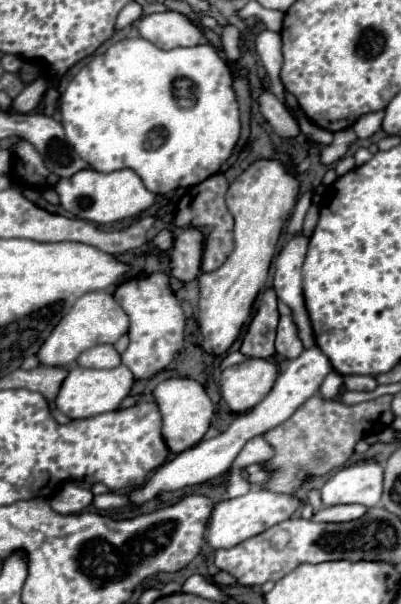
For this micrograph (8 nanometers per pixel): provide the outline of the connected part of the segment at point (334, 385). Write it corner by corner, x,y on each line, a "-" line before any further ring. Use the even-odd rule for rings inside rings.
332,371
332,373
330,373
326,379
324,379
324,383
322,383
322,387
320,387
318,395
320,395
322,399
326,399
326,401
330,401
330,399
336,399
336,397
340,395
342,383
344,383
344,377
342,377
340,373

